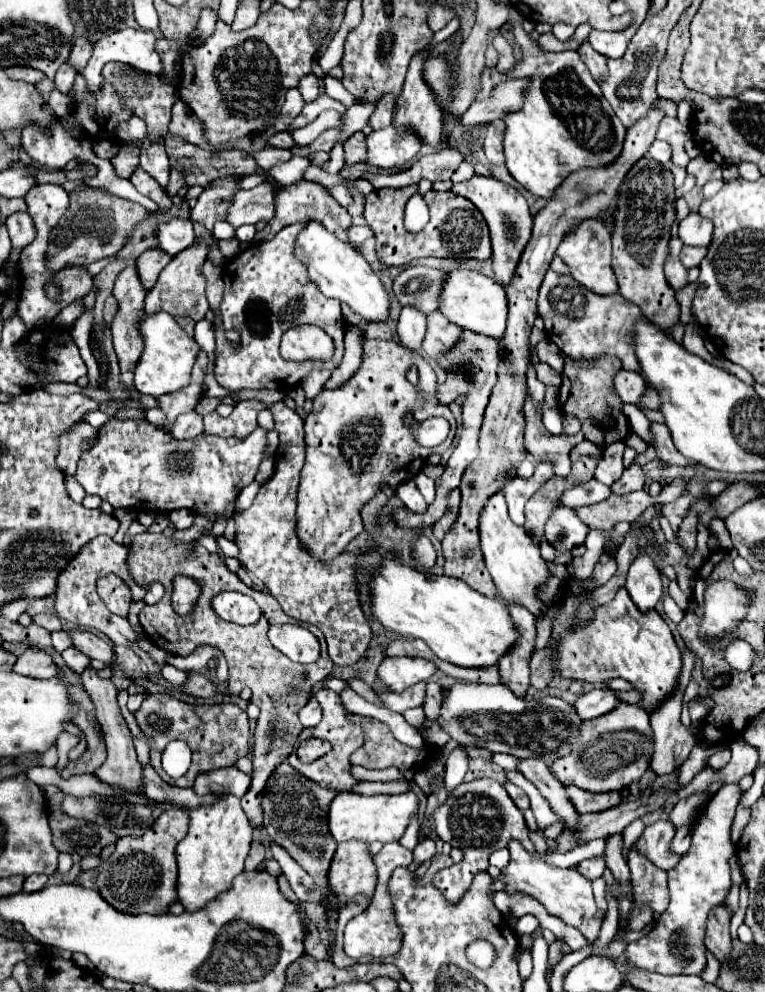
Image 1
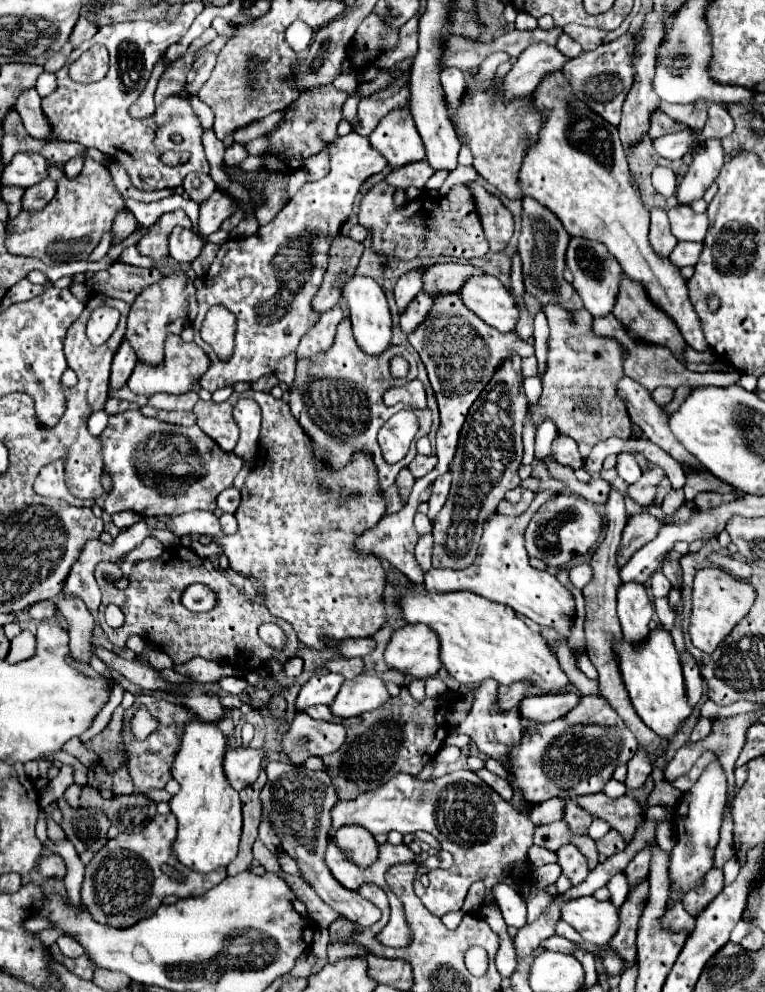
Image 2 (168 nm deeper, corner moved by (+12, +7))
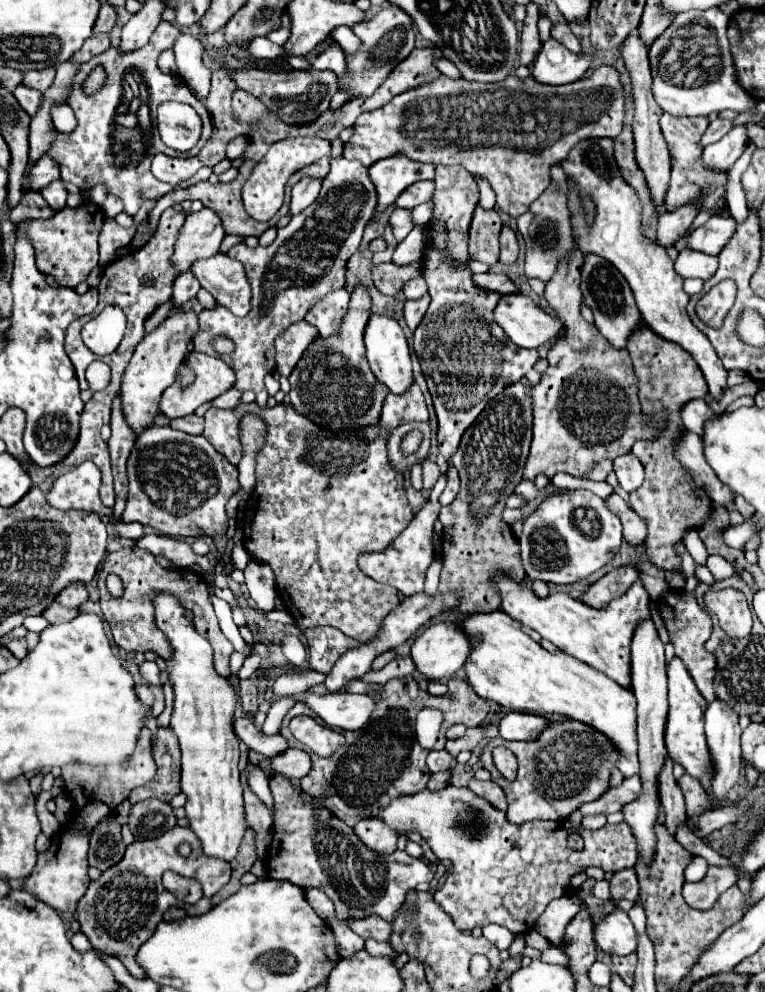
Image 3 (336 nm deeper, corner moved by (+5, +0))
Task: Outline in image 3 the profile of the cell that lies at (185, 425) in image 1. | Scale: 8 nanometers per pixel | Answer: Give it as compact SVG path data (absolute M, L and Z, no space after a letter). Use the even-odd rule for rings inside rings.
M189 414L189 416L183 416L183 418L173 418L169 422L171 428L175 430L181 430L181 432L191 432L191 434L201 434L203 432L203 418L195 416L195 414Z

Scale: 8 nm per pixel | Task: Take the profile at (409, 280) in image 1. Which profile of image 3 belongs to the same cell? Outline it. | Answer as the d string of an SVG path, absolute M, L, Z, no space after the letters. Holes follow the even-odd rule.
M485 272L485 274L473 274L473 284L491 292L499 292L499 294L509 294L509 292L517 292L515 284L505 276L505 274L493 274L493 272Z

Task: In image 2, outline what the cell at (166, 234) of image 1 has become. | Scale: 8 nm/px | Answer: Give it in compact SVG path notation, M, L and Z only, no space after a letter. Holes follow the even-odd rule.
M176 227L170 235L170 255L178 263L194 263L200 257L202 247L204 241L194 231Z

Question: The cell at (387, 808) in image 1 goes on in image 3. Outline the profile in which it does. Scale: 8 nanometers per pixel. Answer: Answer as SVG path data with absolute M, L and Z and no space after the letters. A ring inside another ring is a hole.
M449 784L441 790L425 788L417 794L397 796L379 812L379 820L389 824L399 836L413 830L419 832L439 860L451 860L453 872L433 894L433 900L453 918L459 930L487 924L505 926L513 934L531 930L545 906L569 892L569 878L573 874L587 866L617 872L633 868L637 860L637 842L625 822L607 824L599 830L585 830L579 826L585 848L575 852L567 848L567 832L571 828L567 820L511 824L503 810L495 808L467 786L457 788Z

